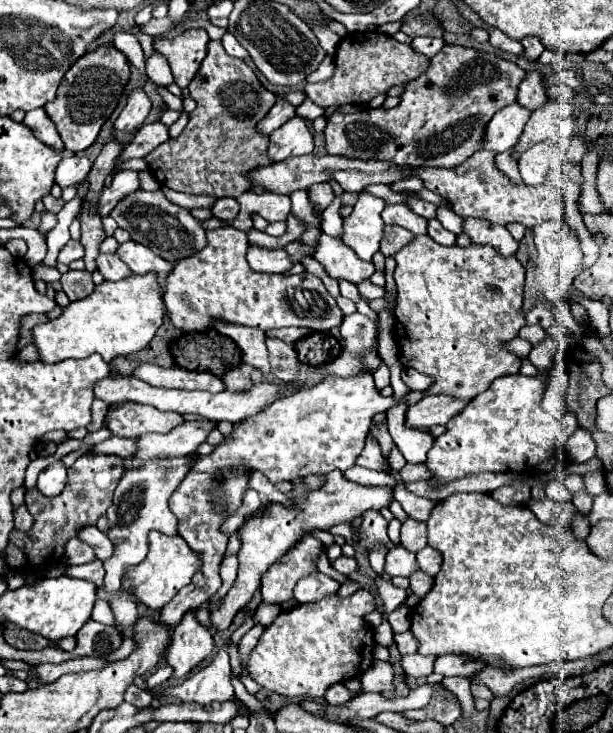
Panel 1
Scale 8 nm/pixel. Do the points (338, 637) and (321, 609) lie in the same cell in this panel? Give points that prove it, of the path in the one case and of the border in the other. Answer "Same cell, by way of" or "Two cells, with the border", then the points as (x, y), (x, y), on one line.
Same cell, by way of (327, 624)

